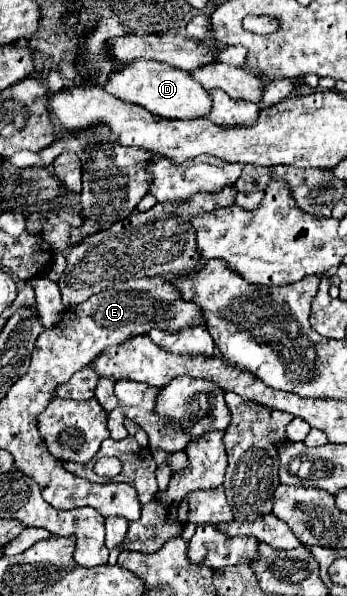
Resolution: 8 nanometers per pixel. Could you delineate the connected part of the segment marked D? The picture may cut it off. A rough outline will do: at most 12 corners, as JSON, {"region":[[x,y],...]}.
{"region":[[133,60],[103,86],[169,120],[201,118],[211,98],[185,70]]}

